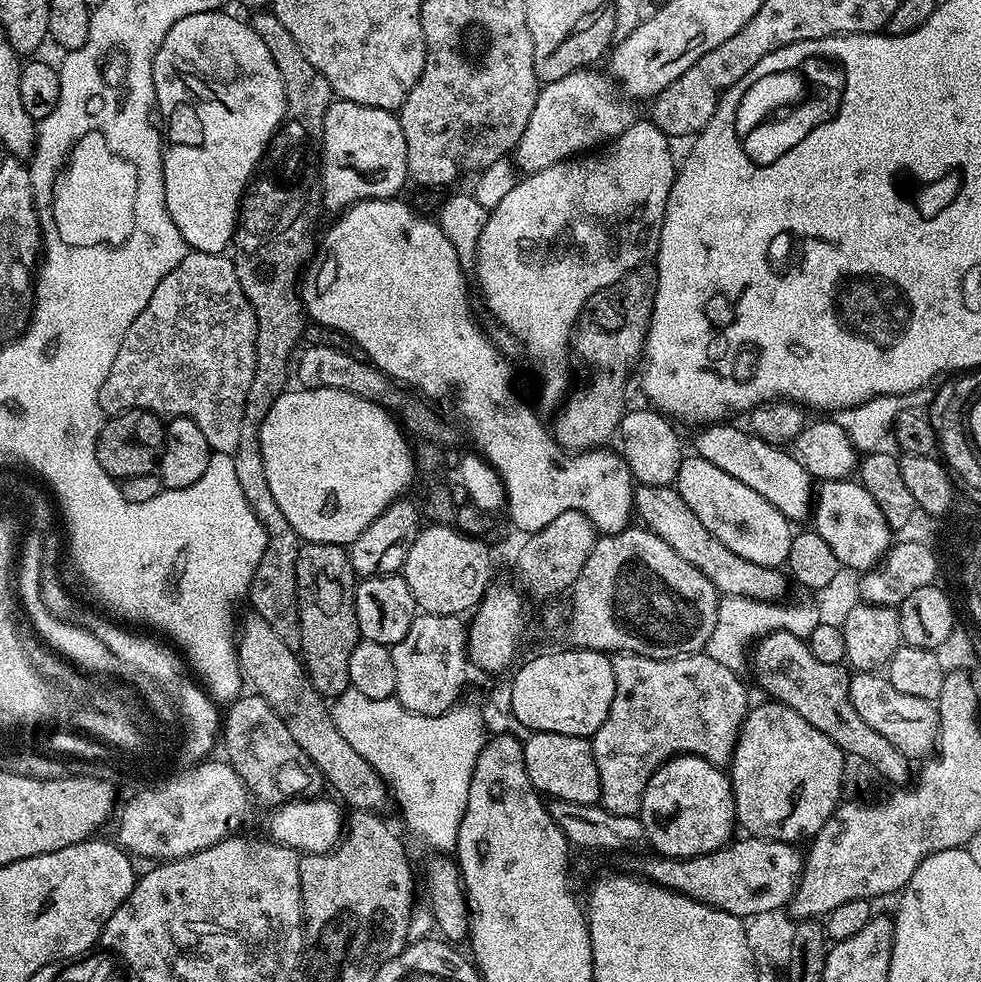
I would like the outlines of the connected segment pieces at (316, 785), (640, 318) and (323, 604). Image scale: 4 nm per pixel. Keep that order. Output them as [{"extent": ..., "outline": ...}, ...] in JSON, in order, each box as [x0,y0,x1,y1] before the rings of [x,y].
[{"extent":[222,693,326,806],"outline":[[[256,693],[236,697],[227,707],[222,722],[222,748],[225,759],[242,778],[253,797],[277,806],[300,797],[319,797],[326,781],[318,766],[306,758],[305,751],[290,734],[274,734],[274,720],[268,718],[270,705],[258,702]]]},{"extent":[555,262,656,454],"outline":[[[645,262],[627,272],[618,282],[590,294],[584,303],[574,329],[574,348],[576,344],[576,352],[581,362],[592,371],[592,377],[585,388],[576,393],[573,391],[567,397],[568,408],[561,407],[555,413],[556,443],[569,453],[579,454],[607,445],[608,439],[617,435],[620,419],[626,411],[624,387],[644,351],[655,297],[656,270],[651,263]]]},{"extent":[296,543,362,698],"outline":[[[301,543],[296,563],[296,597],[300,607],[299,655],[310,682],[325,698],[335,698],[350,686],[350,654],[362,637],[356,621],[356,586],[358,577],[352,568],[352,557],[339,544]]]}]

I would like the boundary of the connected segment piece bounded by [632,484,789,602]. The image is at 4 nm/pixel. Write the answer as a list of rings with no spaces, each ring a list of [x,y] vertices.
[[[639,485],[633,491],[632,503],[638,520],[640,516],[639,523],[649,532],[658,534],[658,538],[662,538],[662,542],[666,542],[666,546],[670,546],[674,554],[686,558],[690,566],[702,570],[702,574],[710,578],[717,592],[724,596],[749,596],[755,600],[773,602],[785,599],[784,591],[789,584],[785,573],[774,568],[758,566],[758,562],[746,562],[746,558],[738,558],[734,550],[726,550],[726,546],[722,546],[722,542],[718,542],[718,538],[714,538],[714,534],[710,534],[710,530],[706,530],[702,522],[698,522],[694,510],[690,510],[690,506],[682,502],[682,494],[678,494],[676,487]]]

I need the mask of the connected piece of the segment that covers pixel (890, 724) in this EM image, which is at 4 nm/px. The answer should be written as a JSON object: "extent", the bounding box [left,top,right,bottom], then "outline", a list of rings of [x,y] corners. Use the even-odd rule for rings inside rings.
{"extent":[848,670,940,758],"outline":[[[876,670],[857,671],[849,679],[848,685],[850,702],[854,710],[858,710],[858,718],[862,718],[862,722],[869,724],[878,734],[882,734],[882,738],[889,740],[903,756],[924,758],[937,747],[940,714],[933,701],[913,698],[911,694],[902,694],[902,690],[894,690],[887,675]]]}

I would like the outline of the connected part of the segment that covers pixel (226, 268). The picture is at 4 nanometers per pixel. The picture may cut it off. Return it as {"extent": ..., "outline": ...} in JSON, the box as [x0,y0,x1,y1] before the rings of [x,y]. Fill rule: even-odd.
{"extent":[98,251,256,454],"outline":[[[189,251],[188,255],[182,258],[182,262],[178,262],[178,266],[174,266],[174,270],[170,270],[170,274],[166,274],[166,278],[162,278],[162,282],[158,282],[158,290],[154,290],[150,302],[146,302],[146,310],[142,310],[142,314],[138,314],[138,318],[134,318],[130,330],[126,330],[126,334],[122,338],[122,346],[118,346],[114,366],[110,366],[110,374],[106,378],[106,382],[102,382],[98,394],[101,413],[119,414],[139,410],[141,412],[153,412],[161,418],[185,416],[194,421],[198,428],[202,430],[202,434],[206,434],[206,442],[212,447],[213,452],[231,454],[236,451],[238,438],[242,434],[242,414],[246,410],[246,390],[250,390],[250,382],[254,378],[256,319],[254,318],[254,310],[238,282],[236,265],[229,257],[228,260],[226,257],[227,255],[224,254],[215,256],[205,252]]]}

